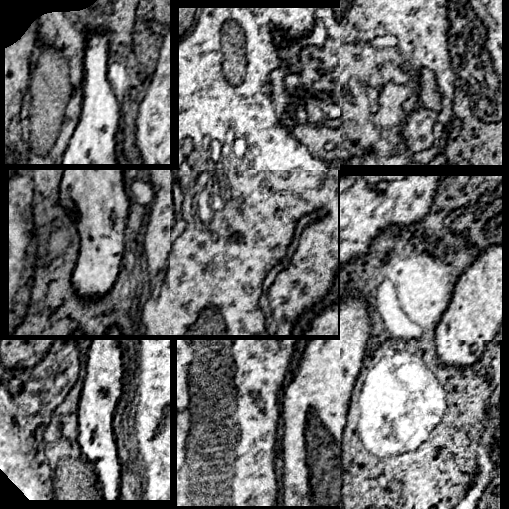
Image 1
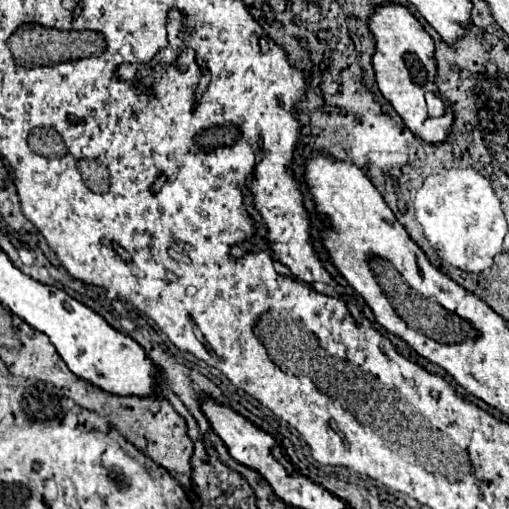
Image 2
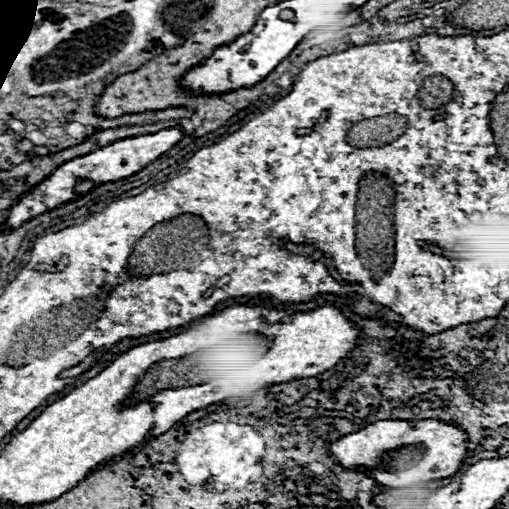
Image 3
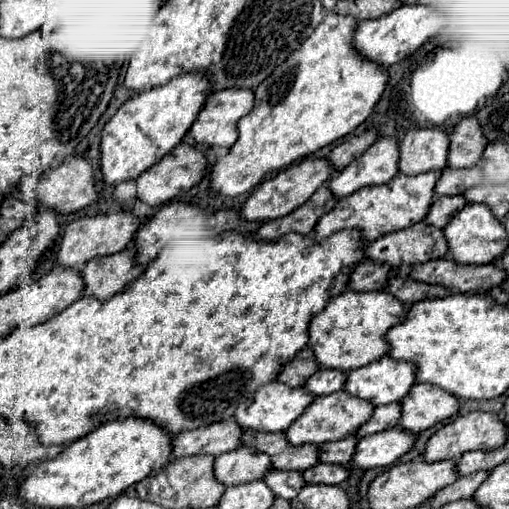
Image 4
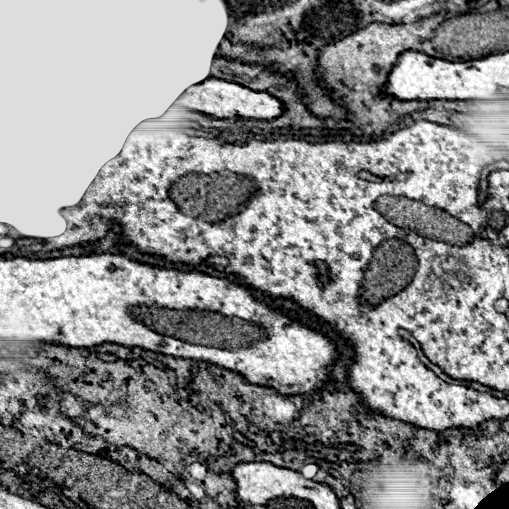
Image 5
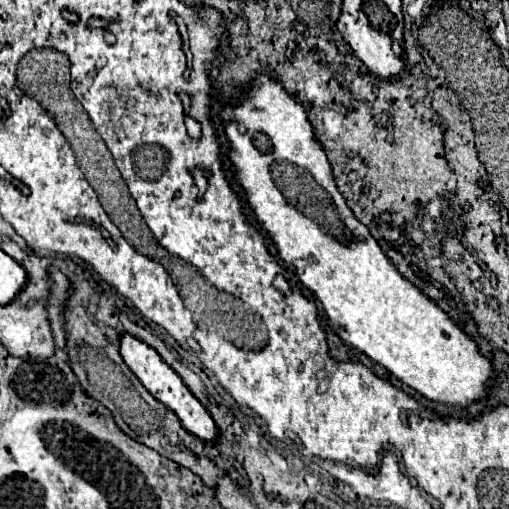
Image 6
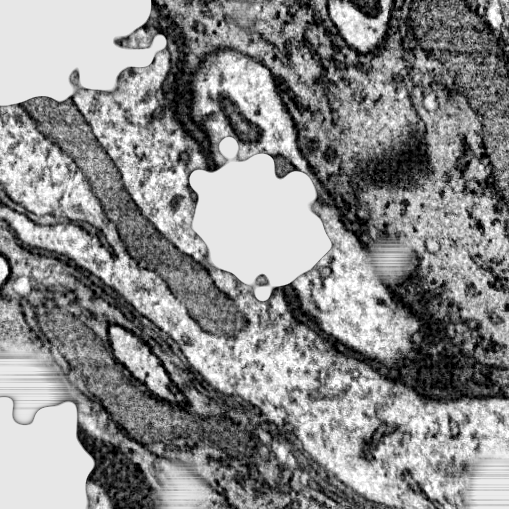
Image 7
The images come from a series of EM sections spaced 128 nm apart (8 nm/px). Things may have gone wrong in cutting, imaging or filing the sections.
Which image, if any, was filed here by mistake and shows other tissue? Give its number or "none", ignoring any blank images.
4

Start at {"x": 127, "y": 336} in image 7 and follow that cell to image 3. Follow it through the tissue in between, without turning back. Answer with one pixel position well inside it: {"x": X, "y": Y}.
{"x": 124, "y": 157}

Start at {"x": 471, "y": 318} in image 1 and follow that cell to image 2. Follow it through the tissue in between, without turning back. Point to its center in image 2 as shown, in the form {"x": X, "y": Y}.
{"x": 405, "y": 63}

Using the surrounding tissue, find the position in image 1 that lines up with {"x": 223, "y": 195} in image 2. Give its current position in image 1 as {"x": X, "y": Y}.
{"x": 282, "y": 189}

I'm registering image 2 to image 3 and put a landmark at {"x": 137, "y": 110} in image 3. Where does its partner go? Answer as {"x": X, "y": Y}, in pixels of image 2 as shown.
{"x": 157, "y": 413}

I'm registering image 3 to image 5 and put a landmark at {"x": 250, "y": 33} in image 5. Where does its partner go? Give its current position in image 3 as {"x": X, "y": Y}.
{"x": 125, "y": 74}

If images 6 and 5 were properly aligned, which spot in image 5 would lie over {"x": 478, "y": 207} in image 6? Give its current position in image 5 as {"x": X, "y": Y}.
{"x": 115, "y": 435}

